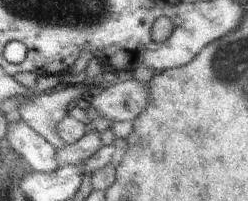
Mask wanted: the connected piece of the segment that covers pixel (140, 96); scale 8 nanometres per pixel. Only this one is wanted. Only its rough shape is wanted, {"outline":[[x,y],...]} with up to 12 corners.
{"outline":[[148,83],[109,85],[91,104],[101,117],[133,122]]}

